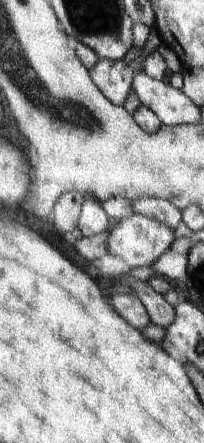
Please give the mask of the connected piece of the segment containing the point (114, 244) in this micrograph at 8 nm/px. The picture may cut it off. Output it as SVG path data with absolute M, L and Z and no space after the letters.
M134 213L128 218L117 221L116 226L110 230L107 237L107 252L123 259L134 272L144 273L172 246L175 239L174 230L170 230L169 226Z

